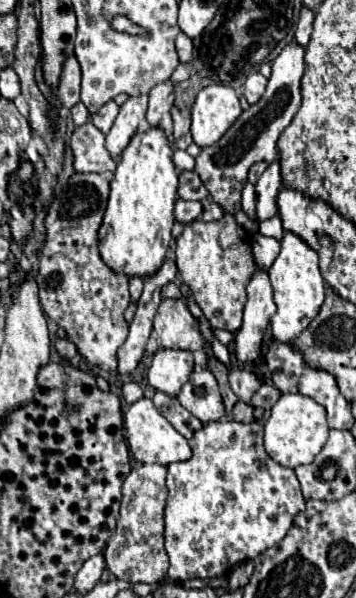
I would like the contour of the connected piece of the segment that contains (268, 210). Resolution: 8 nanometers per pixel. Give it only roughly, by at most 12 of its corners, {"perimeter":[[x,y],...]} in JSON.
{"perimeter":[[280,161],[256,183],[256,213],[266,221],[278,213]]}

